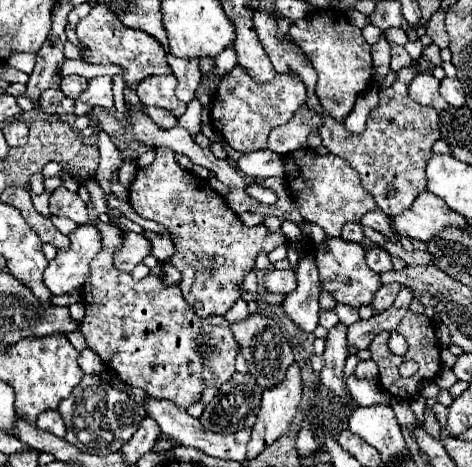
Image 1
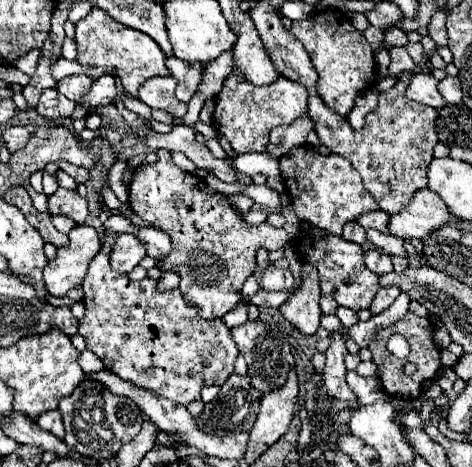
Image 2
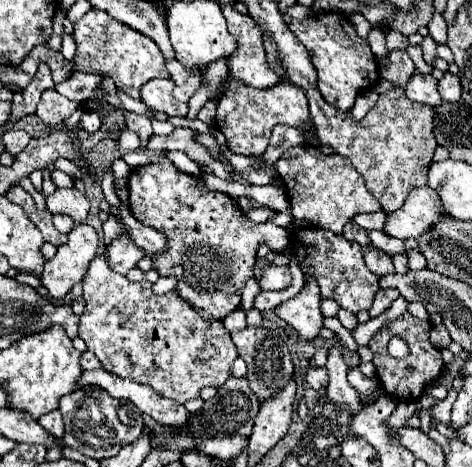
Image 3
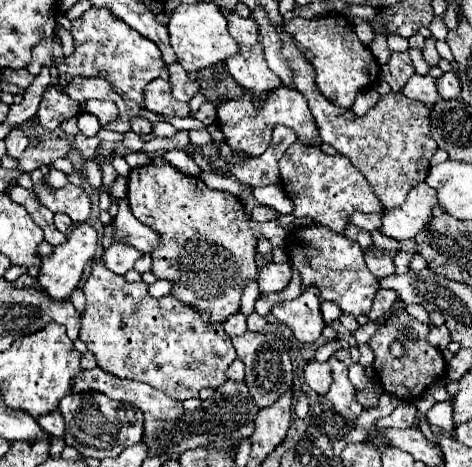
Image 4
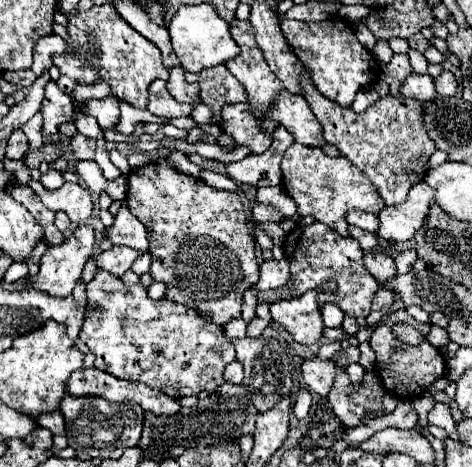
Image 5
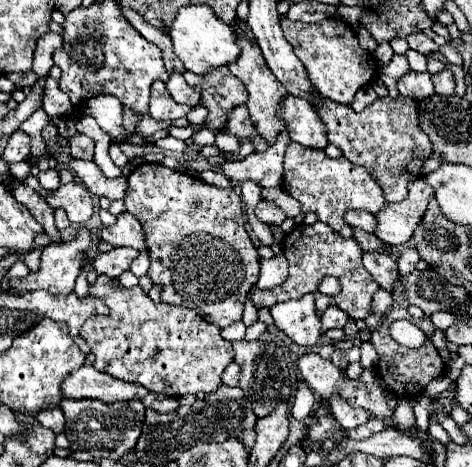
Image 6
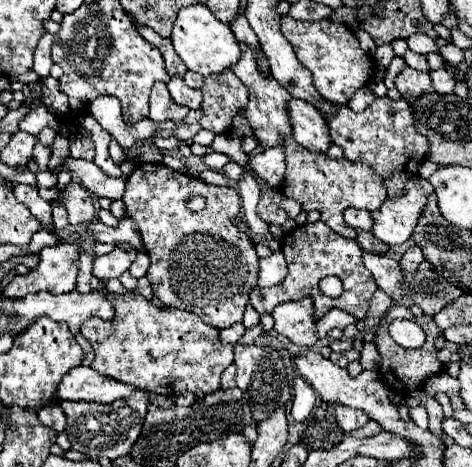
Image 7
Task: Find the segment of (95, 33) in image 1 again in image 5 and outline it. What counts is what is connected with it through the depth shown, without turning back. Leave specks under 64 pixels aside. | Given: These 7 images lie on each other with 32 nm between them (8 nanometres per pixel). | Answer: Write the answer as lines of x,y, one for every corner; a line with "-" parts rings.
108,4
92,6
80,14
68,14
68,34
74,48
72,54
68,50
62,56
54,56
54,64
60,68
56,84
66,94
74,90
76,82
106,80
114,96
136,108
146,108
148,84
156,78
168,80
168,70
162,64
160,50
130,28
112,8
108,8

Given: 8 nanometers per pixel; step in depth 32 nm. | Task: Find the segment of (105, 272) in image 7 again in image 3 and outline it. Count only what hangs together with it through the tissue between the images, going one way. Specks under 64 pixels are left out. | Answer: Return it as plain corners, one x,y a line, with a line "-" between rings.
120,234
108,246
108,252
106,254
108,254
110,268
114,272
120,272
120,274
126,274
128,270
132,270
144,258
144,250
138,248
128,234

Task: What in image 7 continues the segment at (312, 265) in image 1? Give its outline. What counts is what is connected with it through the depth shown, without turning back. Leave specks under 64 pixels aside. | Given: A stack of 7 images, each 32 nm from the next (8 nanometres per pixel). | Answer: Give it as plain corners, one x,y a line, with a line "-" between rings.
304,296
304,300
280,304
272,312
274,330
284,334
290,342
298,346
314,346
318,342
316,334
316,318
312,316
312,298

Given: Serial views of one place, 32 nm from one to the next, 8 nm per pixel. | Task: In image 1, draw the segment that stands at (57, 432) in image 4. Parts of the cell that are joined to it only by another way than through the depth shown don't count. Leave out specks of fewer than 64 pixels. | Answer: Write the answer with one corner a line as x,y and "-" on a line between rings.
52,410
52,412
42,412
42,414
38,416
36,426
38,426
40,430
46,430
46,432
50,432
50,434
58,436
58,438
64,438
64,436
66,436
64,420
62,420
62,416
60,416
60,412
58,412
58,410

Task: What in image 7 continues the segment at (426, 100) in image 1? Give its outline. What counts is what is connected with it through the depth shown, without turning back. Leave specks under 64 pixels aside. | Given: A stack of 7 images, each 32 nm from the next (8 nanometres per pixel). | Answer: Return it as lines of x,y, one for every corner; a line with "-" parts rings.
406,68
398,78
396,78
396,88
404,98
414,98
414,96
426,96
432,92
430,84
430,74
428,72
418,72
412,68

